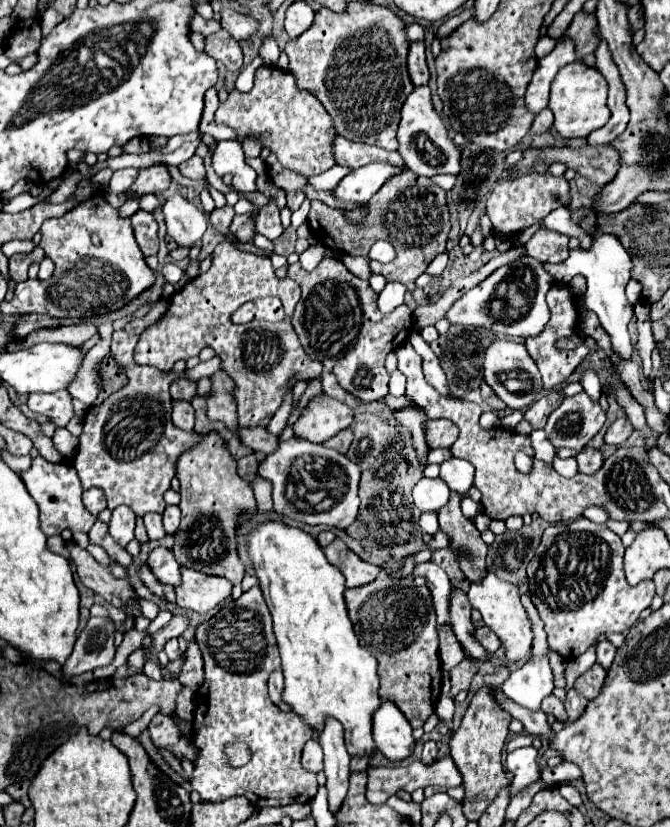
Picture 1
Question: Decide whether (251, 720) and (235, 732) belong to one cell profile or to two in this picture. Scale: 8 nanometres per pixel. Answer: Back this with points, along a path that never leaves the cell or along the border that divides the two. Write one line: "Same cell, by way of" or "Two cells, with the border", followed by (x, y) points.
Same cell, by way of (243, 725)

